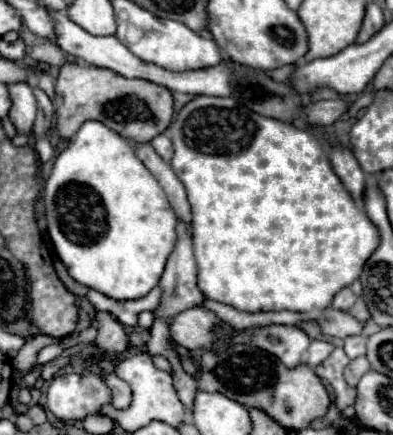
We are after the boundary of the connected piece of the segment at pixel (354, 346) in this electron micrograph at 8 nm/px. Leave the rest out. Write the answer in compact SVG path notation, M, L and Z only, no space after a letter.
M353 335L353 337L347 337L345 339L345 353L349 359L355 359L357 355L365 355L365 335Z

